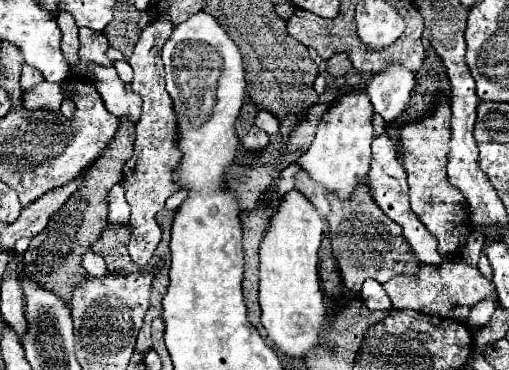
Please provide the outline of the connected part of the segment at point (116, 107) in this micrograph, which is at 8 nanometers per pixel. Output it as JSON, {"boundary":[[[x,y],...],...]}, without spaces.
{"boundary":[[[91,64],[91,76],[95,76],[95,84],[99,84],[97,90],[105,100],[107,110],[117,118],[127,118],[133,120],[133,124],[137,124],[143,100],[139,94],[127,88],[127,84],[119,78],[117,70]]]}

